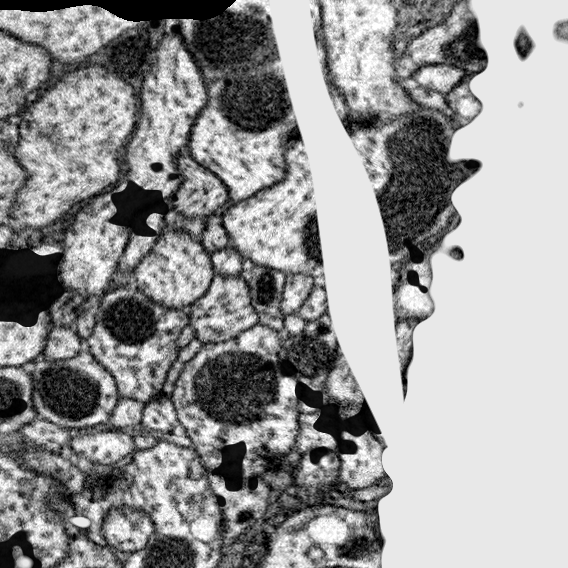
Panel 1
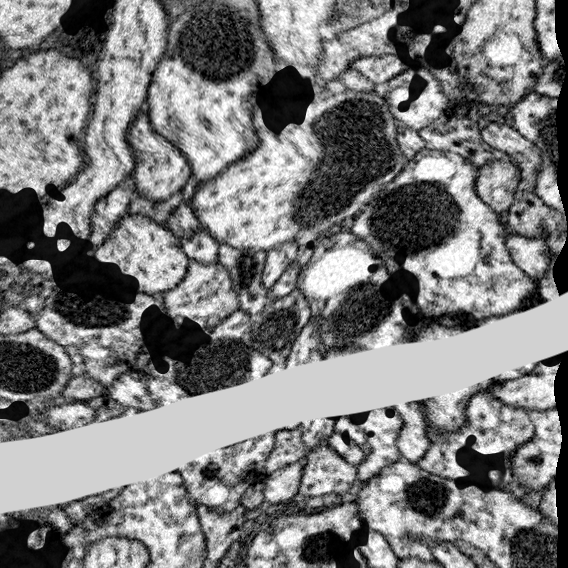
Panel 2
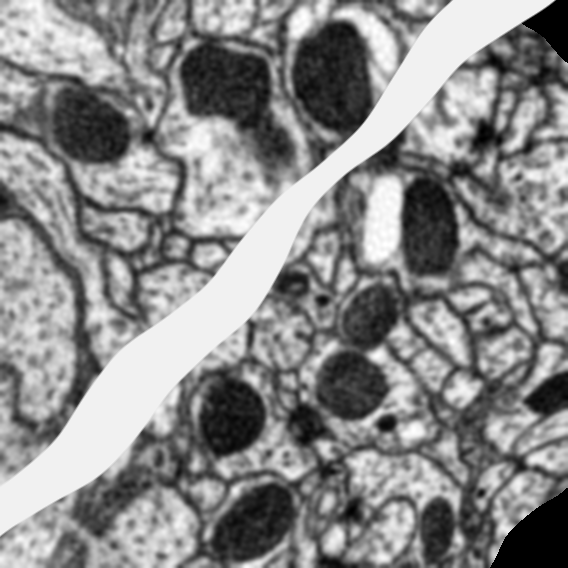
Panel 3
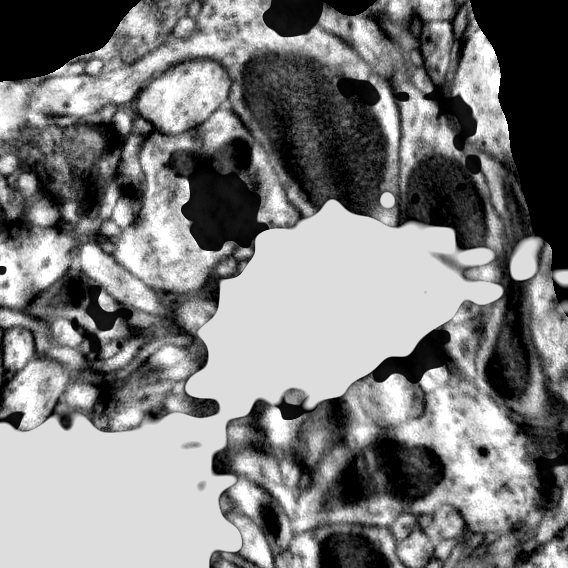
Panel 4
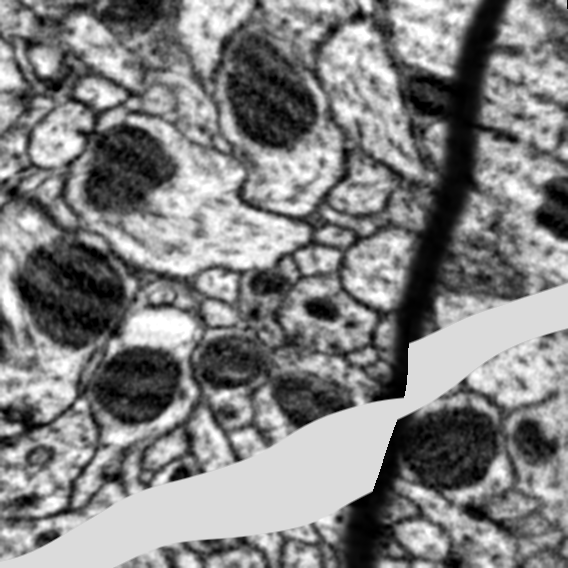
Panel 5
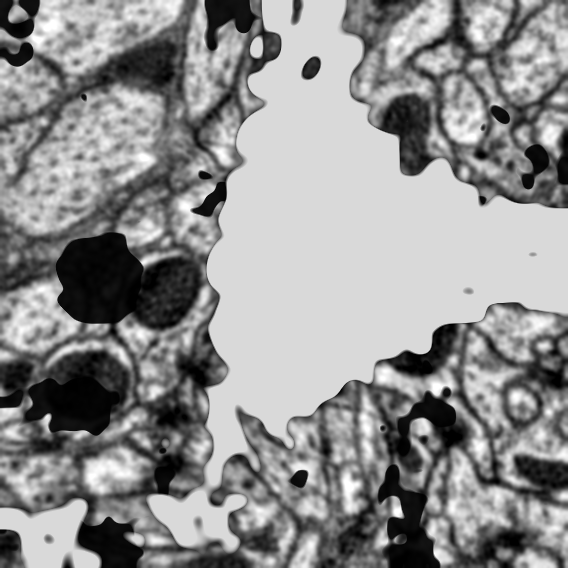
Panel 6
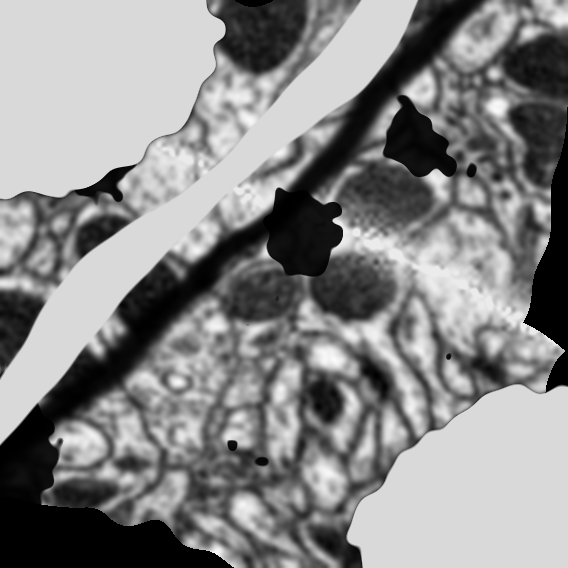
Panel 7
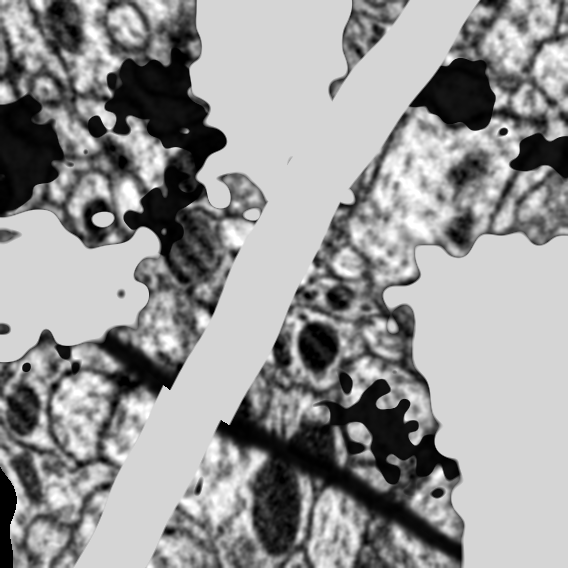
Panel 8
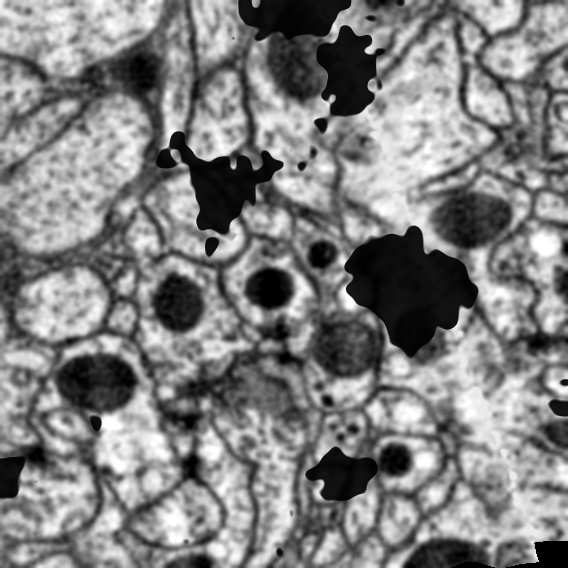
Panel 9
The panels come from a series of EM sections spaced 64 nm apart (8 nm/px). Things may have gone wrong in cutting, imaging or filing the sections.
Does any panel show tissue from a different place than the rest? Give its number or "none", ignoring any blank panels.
4

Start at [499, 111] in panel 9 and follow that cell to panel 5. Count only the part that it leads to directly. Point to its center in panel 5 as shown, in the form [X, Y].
[56, 139]

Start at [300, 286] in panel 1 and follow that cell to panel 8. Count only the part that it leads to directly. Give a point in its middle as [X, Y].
[347, 263]

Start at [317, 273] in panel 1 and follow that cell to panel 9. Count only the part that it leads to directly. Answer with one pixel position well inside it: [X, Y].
[412, 127]

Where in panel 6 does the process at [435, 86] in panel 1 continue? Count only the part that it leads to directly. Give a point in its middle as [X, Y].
[448, 56]

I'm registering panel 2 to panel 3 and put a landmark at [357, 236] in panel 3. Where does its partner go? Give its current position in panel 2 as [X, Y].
[312, 261]

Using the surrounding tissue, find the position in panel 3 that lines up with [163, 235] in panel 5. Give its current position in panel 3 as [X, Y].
[263, 137]

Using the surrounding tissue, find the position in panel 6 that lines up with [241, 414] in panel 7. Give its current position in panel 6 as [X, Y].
[349, 477]

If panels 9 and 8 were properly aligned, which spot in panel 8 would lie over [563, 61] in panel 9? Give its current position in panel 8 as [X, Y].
[494, 1]

